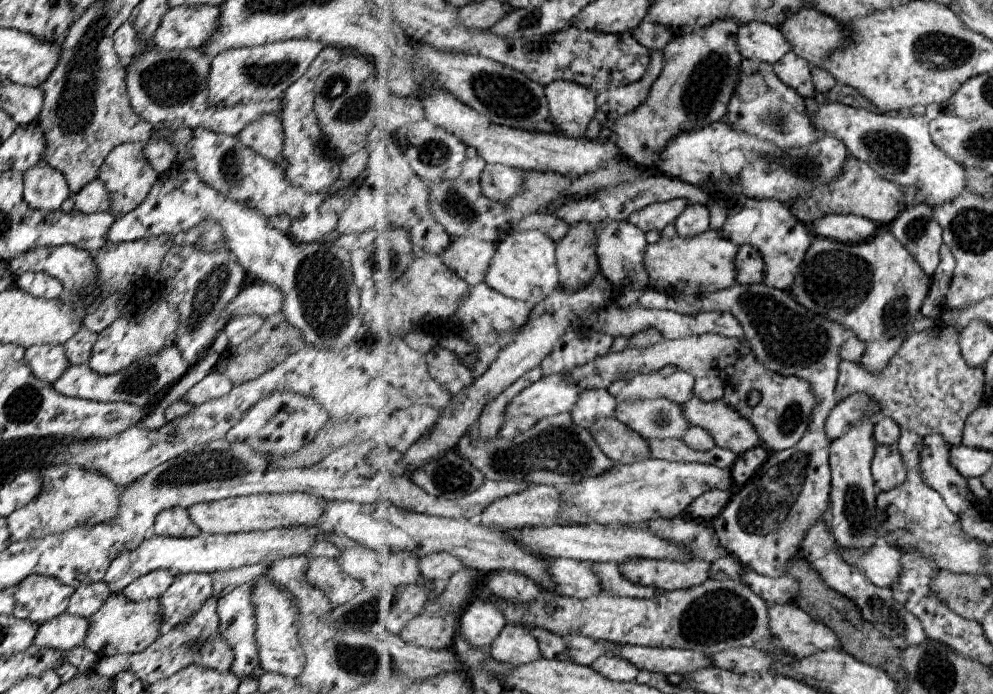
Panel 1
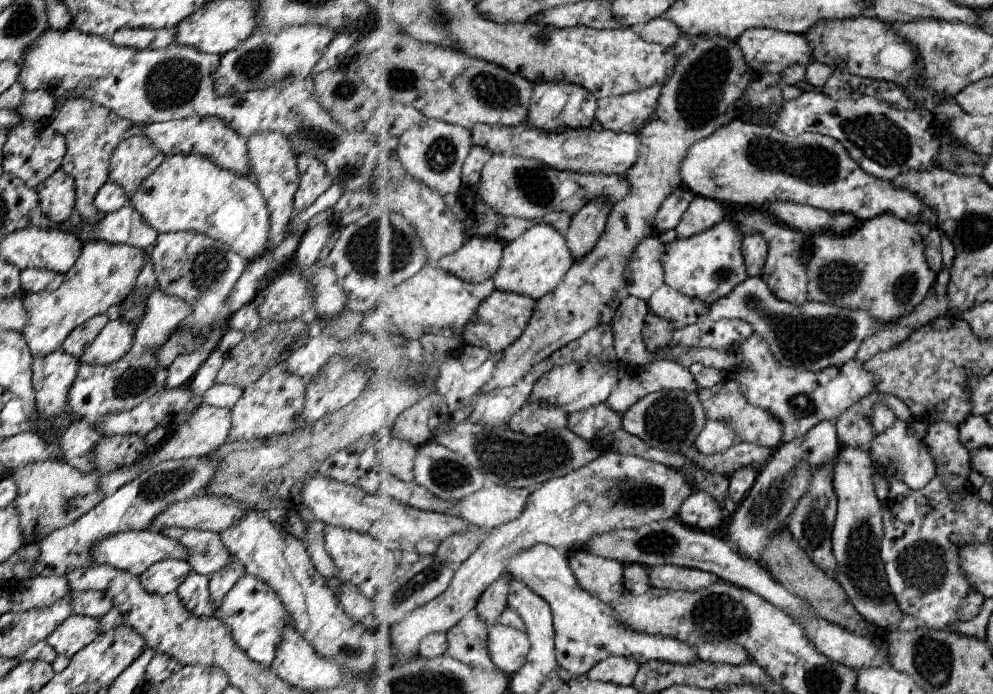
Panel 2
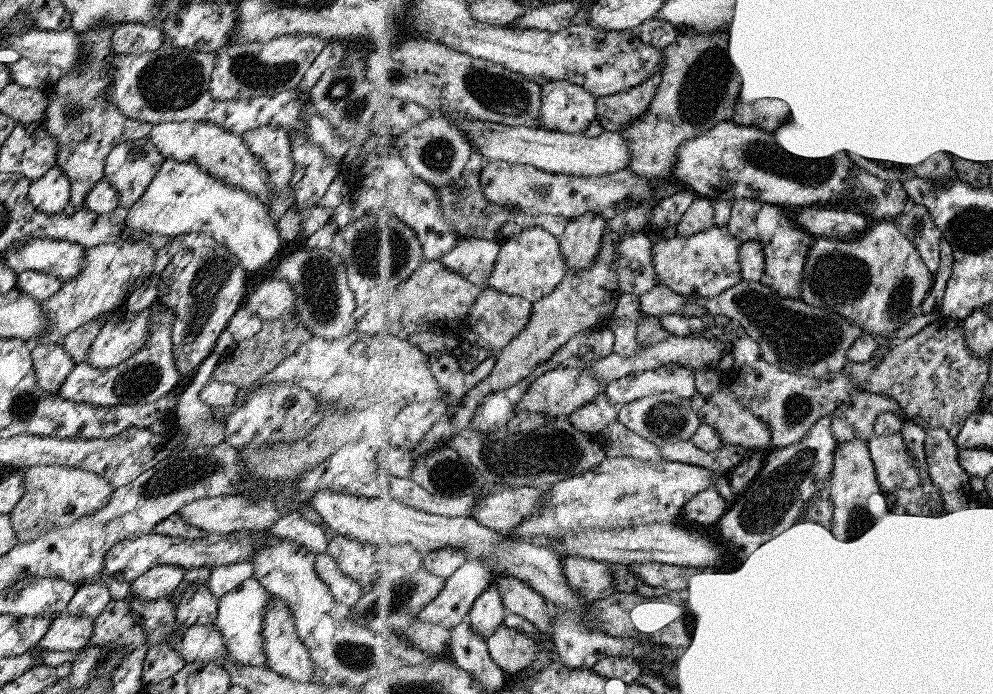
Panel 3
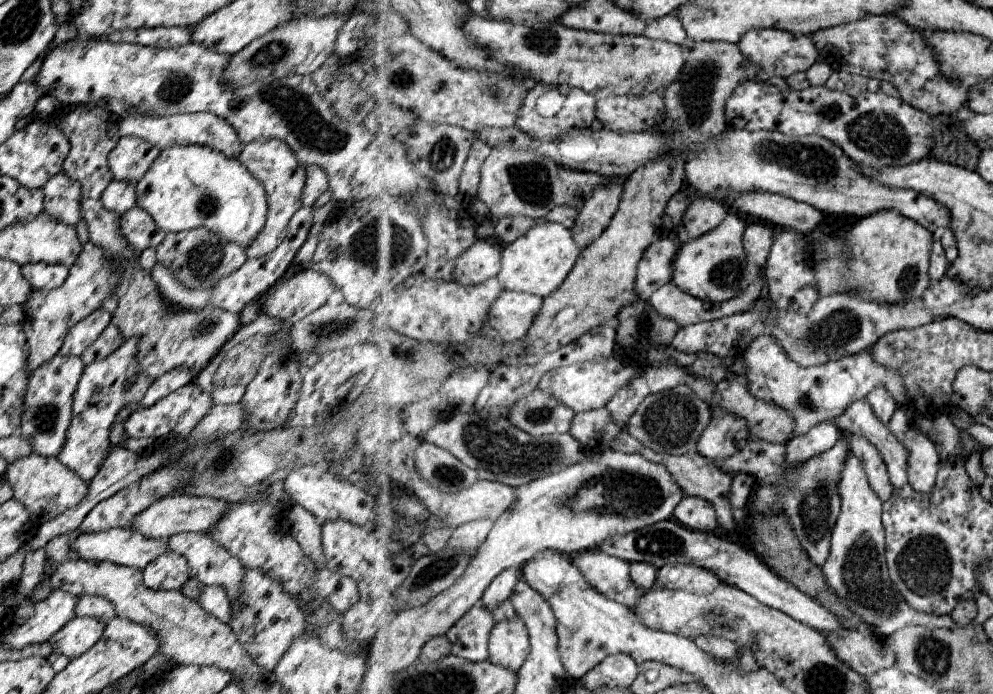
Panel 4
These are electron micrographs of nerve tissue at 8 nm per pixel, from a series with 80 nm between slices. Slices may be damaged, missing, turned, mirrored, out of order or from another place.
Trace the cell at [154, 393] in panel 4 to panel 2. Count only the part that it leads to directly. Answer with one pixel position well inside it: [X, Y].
[203, 272]

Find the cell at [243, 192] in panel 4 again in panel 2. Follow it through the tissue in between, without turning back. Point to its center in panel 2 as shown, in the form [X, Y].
[188, 192]

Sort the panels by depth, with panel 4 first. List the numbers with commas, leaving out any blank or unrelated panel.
4, 2, 3, 1

